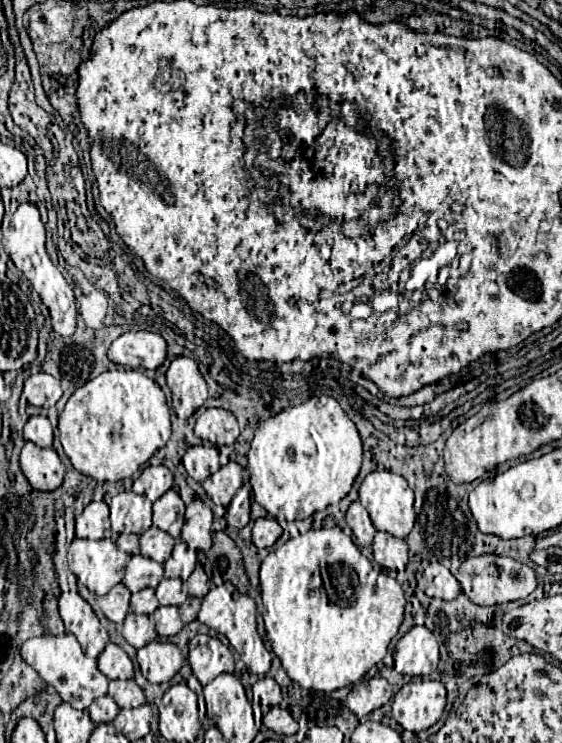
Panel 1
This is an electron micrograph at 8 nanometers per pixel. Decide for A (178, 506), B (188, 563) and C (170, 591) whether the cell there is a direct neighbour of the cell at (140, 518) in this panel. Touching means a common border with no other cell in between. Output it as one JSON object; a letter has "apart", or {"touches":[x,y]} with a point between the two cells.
{"A":{"touches":[151,513]},"B":"apart","C":"apart"}

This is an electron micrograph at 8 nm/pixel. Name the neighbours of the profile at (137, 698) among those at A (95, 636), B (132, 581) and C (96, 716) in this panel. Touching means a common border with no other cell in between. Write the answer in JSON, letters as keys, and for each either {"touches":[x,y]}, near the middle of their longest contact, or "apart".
{"A":"apart","B":"apart","C":{"touches":[114,700]}}

